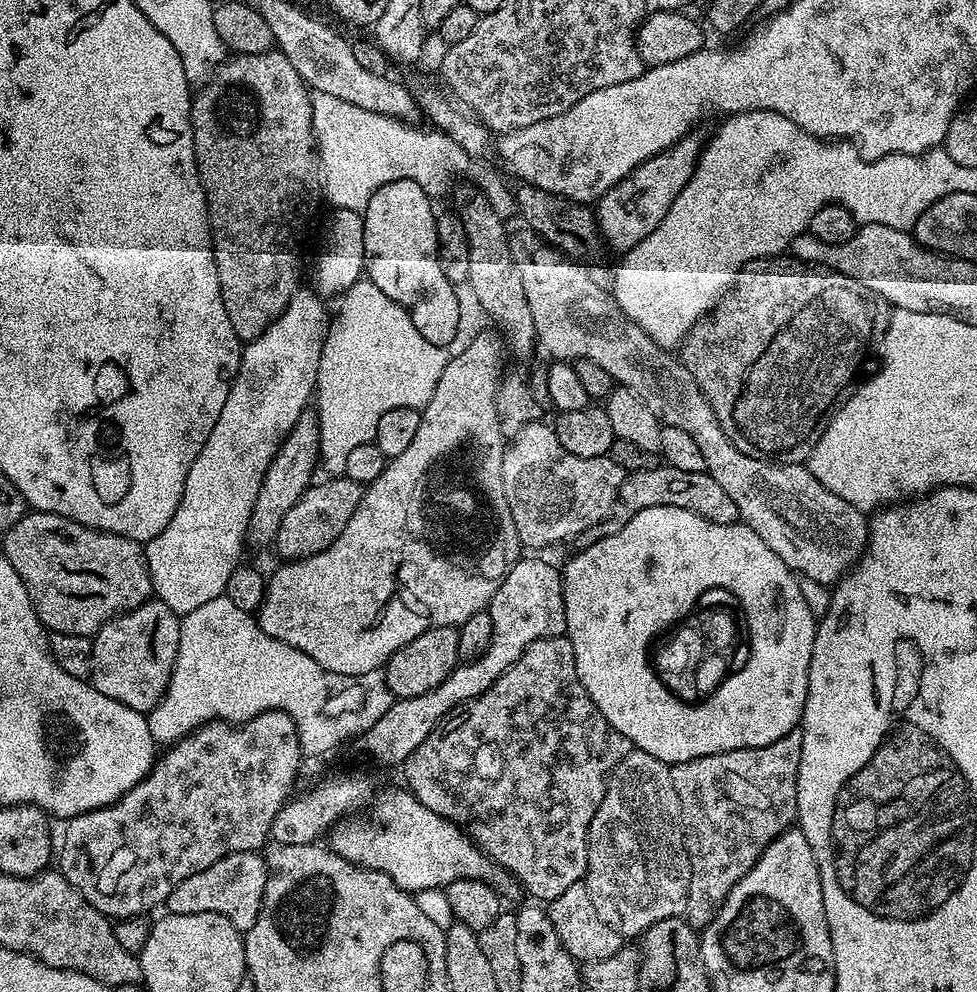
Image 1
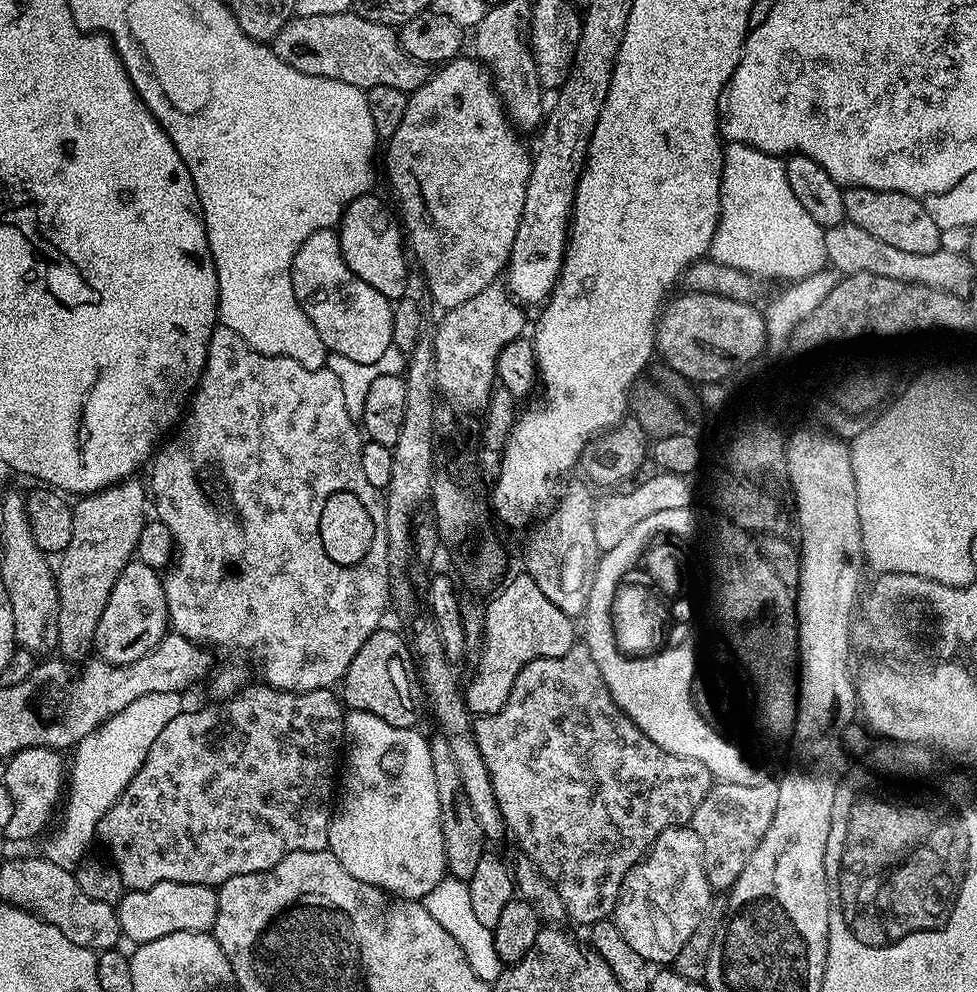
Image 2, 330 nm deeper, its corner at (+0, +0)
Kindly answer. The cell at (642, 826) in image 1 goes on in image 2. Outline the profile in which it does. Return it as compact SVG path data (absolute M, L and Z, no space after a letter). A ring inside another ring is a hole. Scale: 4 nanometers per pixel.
M691 826L667 828L652 849L626 874L616 900L614 919L622 938L652 966L668 966L686 946L714 899L702 862L702 842Z

